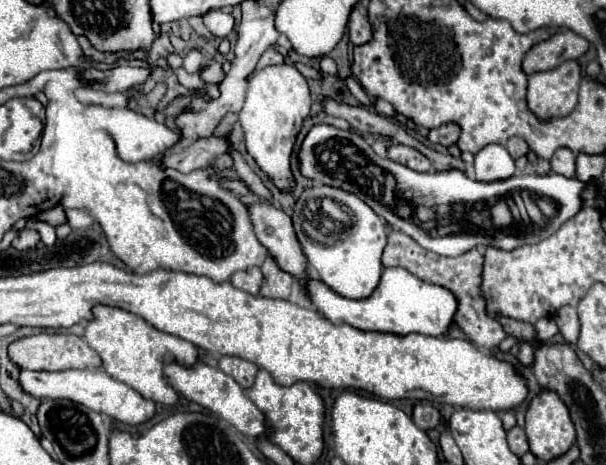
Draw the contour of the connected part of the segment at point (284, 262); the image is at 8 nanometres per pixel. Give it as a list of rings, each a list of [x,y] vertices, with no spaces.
[[[220,178],[222,186],[232,190],[236,196],[240,196],[240,200],[250,208],[250,218],[252,218],[252,224],[254,224],[254,232],[258,236],[258,240],[268,248],[268,252],[278,260],[280,268],[284,272],[290,272],[292,276],[296,276],[300,280],[300,286],[304,288],[306,286],[306,258],[304,258],[304,252],[296,240],[296,234],[294,234],[294,228],[292,228],[292,220],[288,214],[284,214],[278,206],[274,204],[268,204],[268,202],[262,202],[254,192],[250,192],[250,188],[242,182],[242,180],[228,180],[228,178]]]

